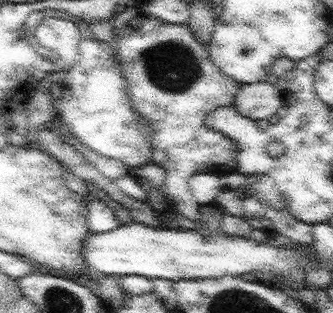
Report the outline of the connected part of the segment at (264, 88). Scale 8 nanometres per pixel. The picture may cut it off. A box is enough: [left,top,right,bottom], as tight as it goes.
[234,81,285,121]

